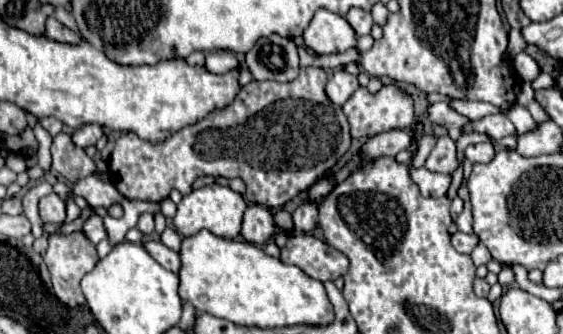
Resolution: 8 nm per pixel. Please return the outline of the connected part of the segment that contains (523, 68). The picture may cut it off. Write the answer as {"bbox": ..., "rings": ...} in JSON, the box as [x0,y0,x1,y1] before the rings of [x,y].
{"bbox":[513,51,541,83],"rings":[[[525,51],[513,57],[513,65],[515,65],[515,71],[519,73],[519,77],[521,77],[523,81],[529,81],[529,83],[531,83],[533,79],[537,79],[537,75],[541,73],[537,61],[535,61],[531,55],[527,55]]]}

